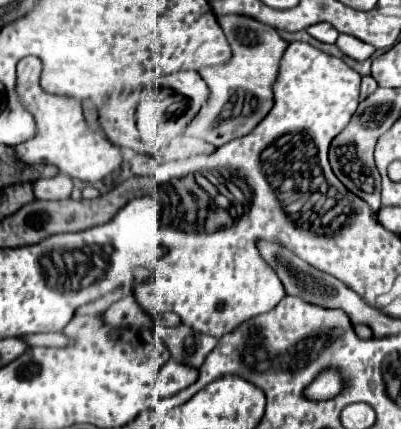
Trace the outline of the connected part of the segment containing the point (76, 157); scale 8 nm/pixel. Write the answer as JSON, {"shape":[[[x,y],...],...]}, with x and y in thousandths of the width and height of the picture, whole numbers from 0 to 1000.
{"shape":[[[55,135],[45,145],[40,210],[60,247],[85,266],[90,280],[90,317],[40,340],[45,368],[55,368],[65,382],[95,382],[95,378],[135,382],[155,406],[224,429],[259,420],[264,410],[289,401],[304,382],[299,345],[284,340],[259,308],[229,303],[219,294],[195,233],[110,214],[100,200],[100,172],[105,172],[105,145],[95,135]]]}

